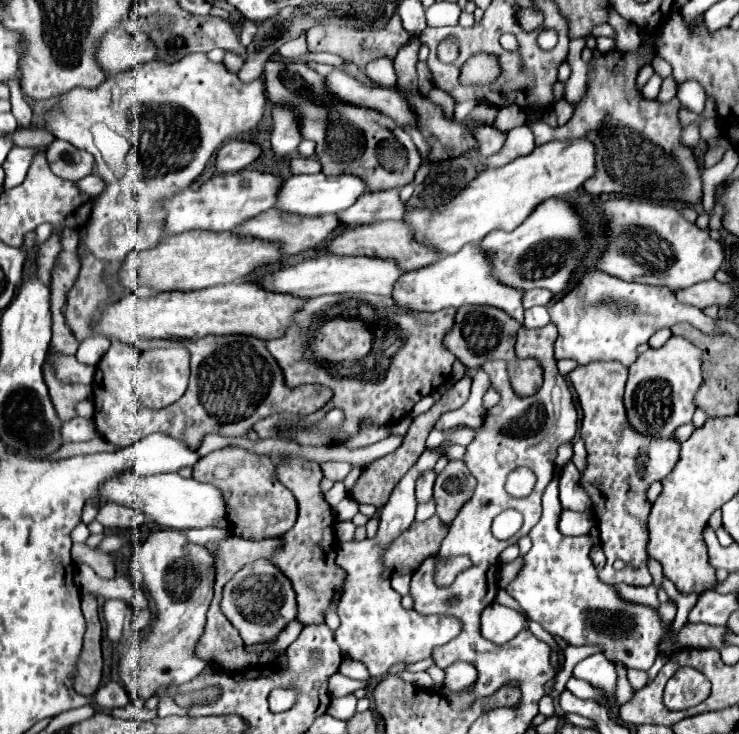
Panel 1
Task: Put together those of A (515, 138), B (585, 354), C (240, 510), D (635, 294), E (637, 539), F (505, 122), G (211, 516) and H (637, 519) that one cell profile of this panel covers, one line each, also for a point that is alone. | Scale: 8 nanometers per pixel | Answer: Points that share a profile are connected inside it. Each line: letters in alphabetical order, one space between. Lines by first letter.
A
B D
C
E H
F
G

